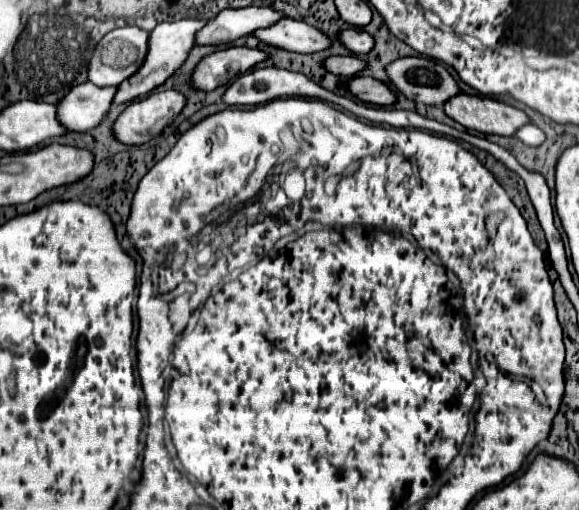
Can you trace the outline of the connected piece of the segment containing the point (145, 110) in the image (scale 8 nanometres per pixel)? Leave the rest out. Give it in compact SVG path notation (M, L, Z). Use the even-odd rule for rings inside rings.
M154 91L140 101L132 101L112 125L112 135L124 145L142 145L160 135L184 107L178 91Z

